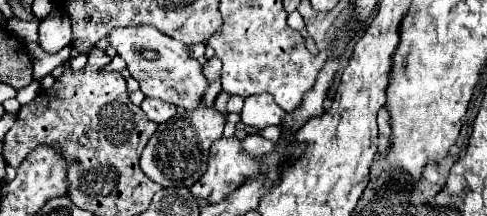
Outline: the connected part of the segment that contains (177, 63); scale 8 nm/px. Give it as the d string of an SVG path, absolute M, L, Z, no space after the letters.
M127 26L117 28L107 36L109 46L127 62L129 74L139 82L141 92L149 98L159 98L181 108L195 108L207 88L201 64L191 56L189 46L161 34L153 26Z

